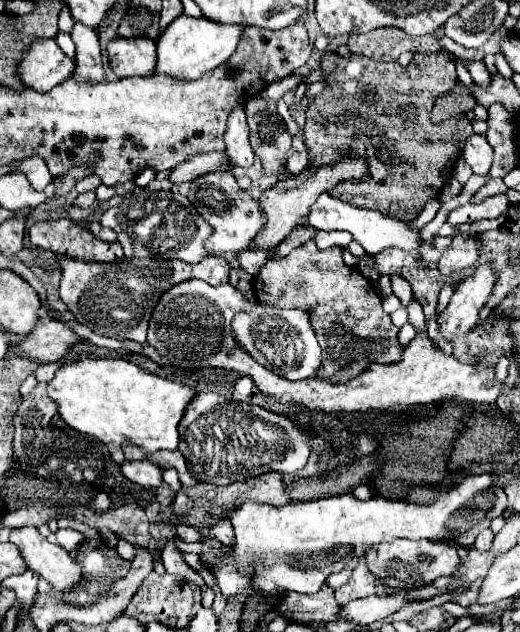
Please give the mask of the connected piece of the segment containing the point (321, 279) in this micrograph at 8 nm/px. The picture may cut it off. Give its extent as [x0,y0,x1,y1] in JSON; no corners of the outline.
[255,240,403,384]

